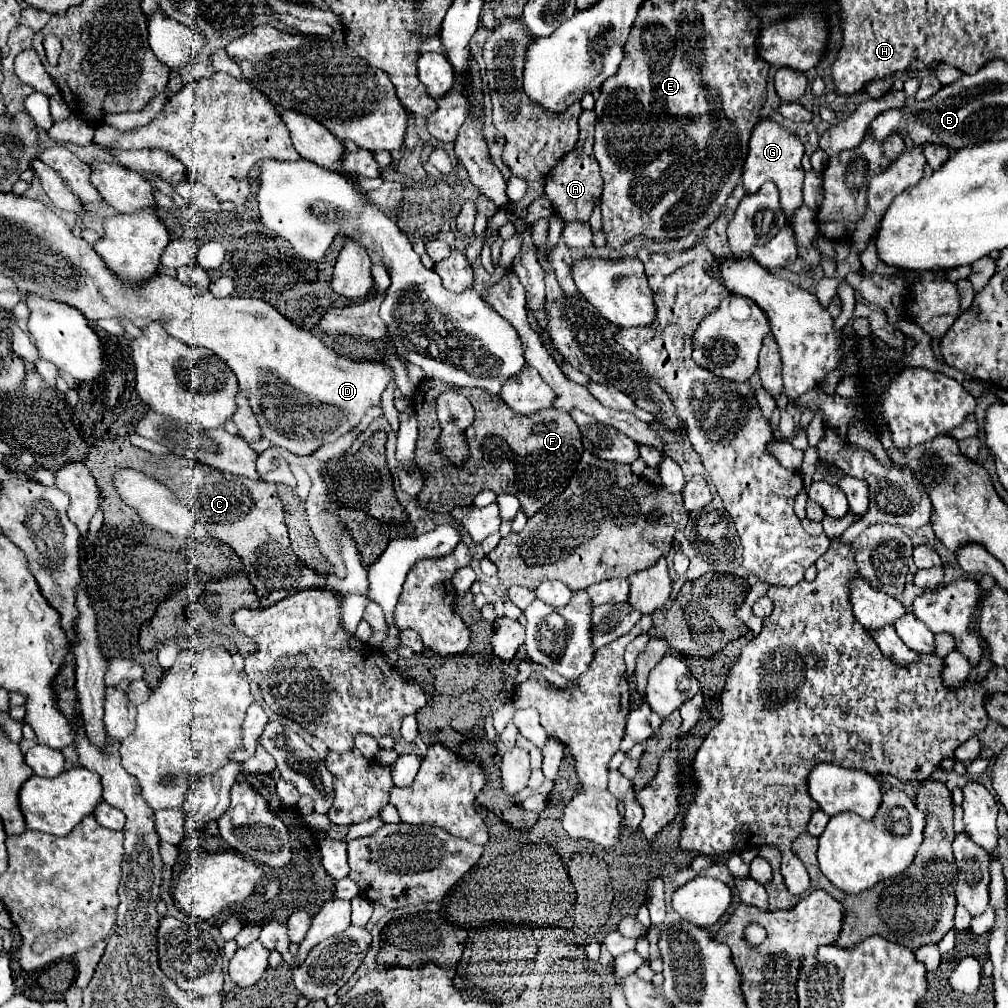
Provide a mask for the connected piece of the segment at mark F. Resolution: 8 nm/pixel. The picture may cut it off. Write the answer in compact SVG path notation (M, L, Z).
M464 389L464 395L472 403L476 417L466 429L470 459L462 467L450 467L434 451L440 427L436 419L436 403L418 397L414 401L414 413L418 417L418 443L416 461L426 473L424 487L416 497L424 509L450 513L458 505L470 503L478 491L494 489L498 495L512 493L520 499L526 515L534 515L538 509L548 505L558 493L566 489L572 473L584 451L580 429L574 419L558 409L546 409L532 415L514 413L500 397L486 393L484 389Z

